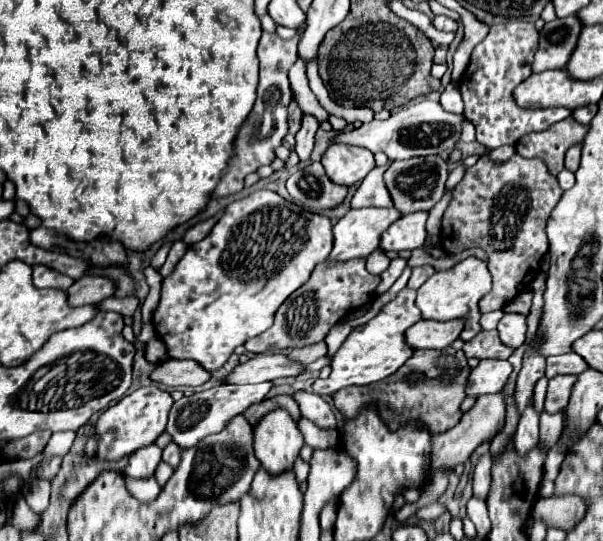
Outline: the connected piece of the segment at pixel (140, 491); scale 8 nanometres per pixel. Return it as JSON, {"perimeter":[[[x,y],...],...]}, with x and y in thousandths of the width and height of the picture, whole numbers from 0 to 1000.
{"perimeter":[[[204,878],[204,882],[207,882],[207,896],[211,896],[214,911],[224,922],[231,922],[234,930],[250,930],[260,922],[267,900],[257,889],[257,882],[250,882],[250,885],[211,885],[211,878]]]}

